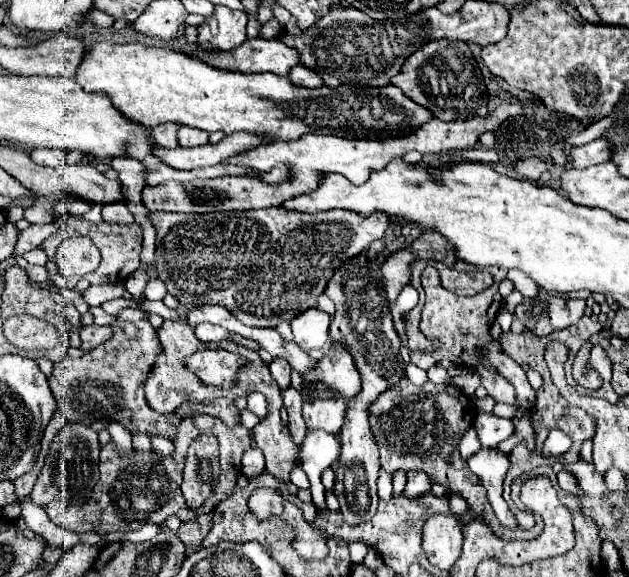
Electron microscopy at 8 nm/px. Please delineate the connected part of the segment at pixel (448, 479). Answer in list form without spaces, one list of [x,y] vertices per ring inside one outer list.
[[[403,378],[399,384],[395,384],[395,388],[383,392],[369,408],[371,430],[381,450],[381,468],[389,474],[393,474],[395,470],[423,470],[435,484],[443,484],[445,488],[449,488],[449,492],[459,492],[467,500],[469,508],[477,514],[477,518],[487,522],[499,538],[526,541],[535,539],[544,528],[541,516],[535,515],[536,525],[530,530],[501,530],[491,508],[487,506],[485,488],[479,486],[479,478],[467,468],[467,462],[461,458],[459,438],[473,424],[473,418],[475,404],[459,388],[433,382],[415,386],[413,382]]]

